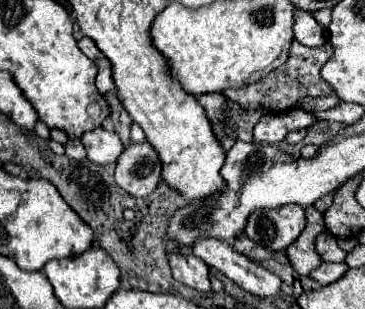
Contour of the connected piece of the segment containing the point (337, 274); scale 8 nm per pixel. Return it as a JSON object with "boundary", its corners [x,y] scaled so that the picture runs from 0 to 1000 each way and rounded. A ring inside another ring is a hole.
{"boundary":[[[888,848],[888,854],[877,854],[849,893],[855,893],[871,919],[893,926],[893,919],[910,919],[910,913],[932,906],[948,874],[953,874],[953,861],[948,861],[942,848],[932,848],[932,854],[921,854],[921,848]]]}

